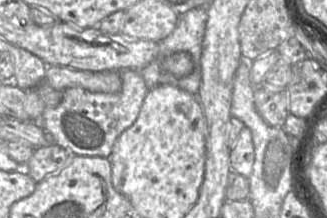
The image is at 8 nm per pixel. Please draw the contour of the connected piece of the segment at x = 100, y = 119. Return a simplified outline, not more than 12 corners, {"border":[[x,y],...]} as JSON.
{"border":[[120,70],[118,93],[64,90],[39,124],[72,155],[109,158],[148,87]]}

